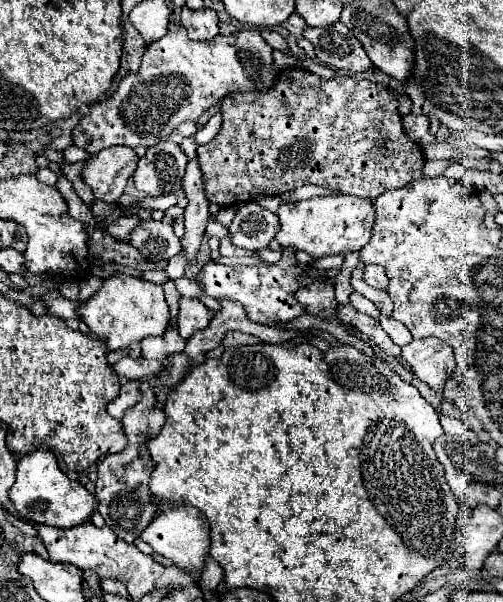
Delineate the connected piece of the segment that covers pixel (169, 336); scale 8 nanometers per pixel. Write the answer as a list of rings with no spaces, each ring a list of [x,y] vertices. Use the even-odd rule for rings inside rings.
[[[167,326],[163,336],[149,336],[141,342],[141,358],[159,360],[163,370],[169,368],[169,356],[175,352],[181,352],[185,348],[185,340],[179,336],[175,326]]]

